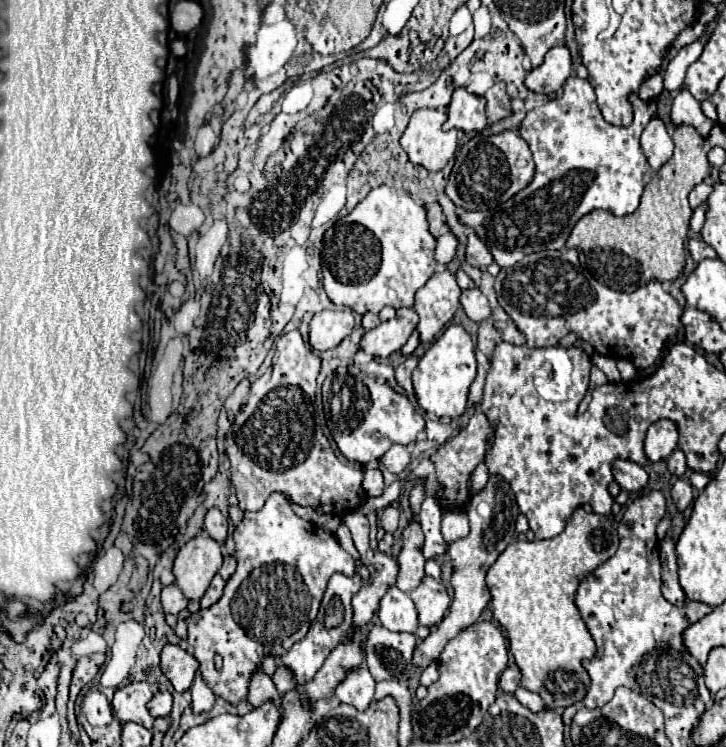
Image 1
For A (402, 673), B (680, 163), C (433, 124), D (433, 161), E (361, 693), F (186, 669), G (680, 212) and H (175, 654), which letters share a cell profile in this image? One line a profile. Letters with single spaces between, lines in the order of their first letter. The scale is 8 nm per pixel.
A
B G
C D
E
F H

